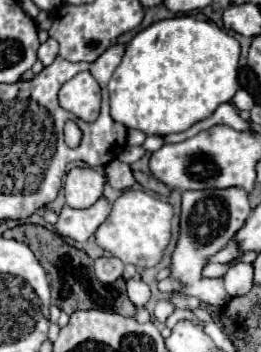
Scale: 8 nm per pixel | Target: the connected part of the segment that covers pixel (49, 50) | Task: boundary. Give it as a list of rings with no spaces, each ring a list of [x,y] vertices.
[[[50,37],[46,43],[40,45],[40,49],[38,49],[38,59],[42,61],[44,67],[48,67],[56,57],[58,57],[58,43]]]

